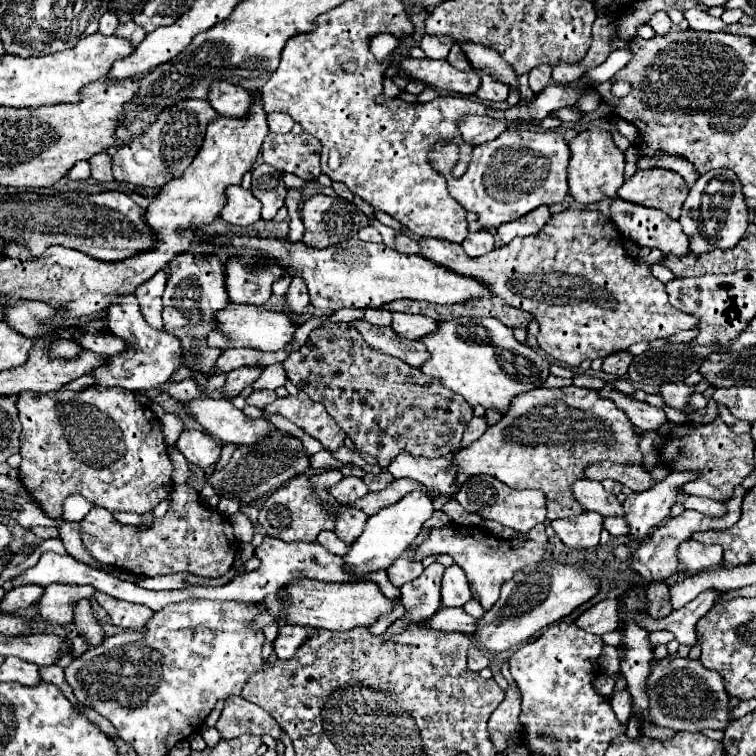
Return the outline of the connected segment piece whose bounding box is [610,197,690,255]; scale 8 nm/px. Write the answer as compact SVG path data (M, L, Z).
M612 199L610 201L610 219L614 221L616 229L620 231L620 235L632 239L636 245L640 247L656 247L662 253L674 253L674 255L684 255L690 253L688 249L688 237L684 235L684 231L680 229L680 223L670 219L664 211L660 209L652 209L652 207L644 207L644 205L636 205L630 203L626 199Z

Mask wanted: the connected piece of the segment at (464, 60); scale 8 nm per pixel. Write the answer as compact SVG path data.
M454 43L452 45L452 49L450 49L450 53L448 53L448 63L450 65L454 65L456 69L462 69L462 71L470 71L472 69L472 65L468 63L468 57L466 57L466 53L462 51L462 47L458 45L458 43Z

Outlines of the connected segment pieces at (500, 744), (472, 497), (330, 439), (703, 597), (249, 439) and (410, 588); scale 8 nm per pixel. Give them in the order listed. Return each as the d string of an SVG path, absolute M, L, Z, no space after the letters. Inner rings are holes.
M508 687L504 701L496 707L488 721L490 741L496 747L496 751L504 751L508 737L522 731L518 715L520 715L520 693L514 687Z
M476 475L476 477L468 477L466 483L460 487L460 491L456 493L456 501L470 513L480 515L482 519L492 519L502 523L504 527L514 529L516 533L528 533L534 525L544 523L546 521L546 497L540 491L516 491L510 489L508 485L500 483L498 479L490 477L490 475Z
M298 391L296 395L288 397L278 397L274 403L264 407L264 415L286 417L294 425L302 427L308 435L318 439L328 451L338 449L346 437L346 433L326 413L324 405L306 397L304 391Z
M704 591L700 593L696 599L692 599L688 605L684 605L682 609L672 611L668 617L662 619L654 619L650 617L650 613L636 613L636 623L646 629L648 633L652 631L672 631L676 635L676 639L682 645L694 645L696 643L696 623L698 619L710 611L710 607L714 605L714 601L720 597L720 591Z
M194 399L186 403L186 411L220 441L236 445L252 445L270 437L276 427L268 419L250 419L228 399Z
M432 563L430 567L424 569L424 573L418 579L400 587L400 593L402 593L400 603L404 605L406 615L396 619L384 631L382 637L386 637L386 639L396 637L396 635L404 633L408 629L408 625L424 621L438 611L438 607L442 605L442 601L440 601L442 571L444 571L444 567L440 563Z

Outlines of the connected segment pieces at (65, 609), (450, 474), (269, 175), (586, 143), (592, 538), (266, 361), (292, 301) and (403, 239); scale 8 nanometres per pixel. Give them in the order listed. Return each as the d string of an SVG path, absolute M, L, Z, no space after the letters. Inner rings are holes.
M48 585L44 597L40 599L40 615L50 625L70 625L72 611L80 597L92 597L96 589L84 585Z
M400 451L396 459L388 465L388 471L396 479L414 479L428 489L440 491L440 495L454 495L456 493L456 471L450 469L452 453L436 459L428 459L422 455L412 455L408 451Z
M266 163L258 165L252 171L252 189L250 191L262 203L262 219L272 219L284 205L284 199L288 193L282 173Z
M592 127L578 133L570 143L570 165L568 165L568 185L570 195L584 205L598 203L604 197L616 197L620 185L624 183L624 153L614 145L610 131L602 127Z
M582 511L570 519L556 519L552 521L552 529L556 535L572 549L588 549L596 547L602 531L602 515L594 511Z
M226 349L224 355L216 361L216 373L222 371L222 373L228 373L236 367L242 367L242 365L254 365L254 363L262 363L262 365L274 365L274 363L282 363L284 359L288 357L286 349L282 351L276 351L276 353L264 353L264 351L258 351L258 349Z
M296 275L290 283L290 289L286 293L286 305L288 305L288 311L290 313L306 313L306 307L308 307L310 299L308 299L308 289L306 289L306 283L302 281L300 275Z
M396 231L396 239L394 239L394 245L396 245L396 251L398 253L418 253L418 249L416 249L416 243L408 237L408 235L404 235L404 233L400 233L400 231Z

